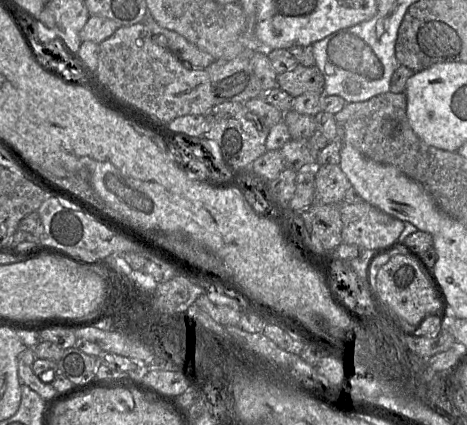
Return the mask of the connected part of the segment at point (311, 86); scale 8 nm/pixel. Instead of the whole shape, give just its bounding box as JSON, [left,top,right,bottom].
[277,64,325,98]

